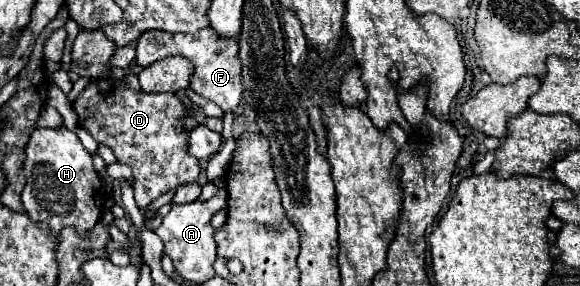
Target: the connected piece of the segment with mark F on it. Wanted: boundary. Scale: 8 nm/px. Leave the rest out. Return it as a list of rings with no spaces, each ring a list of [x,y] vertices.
[[[210,27],[198,31],[198,33],[168,33],[164,31],[148,31],[142,33],[138,39],[138,55],[136,63],[142,67],[148,67],[160,59],[172,57],[172,55],[182,55],[190,59],[196,65],[196,73],[192,75],[192,85],[190,89],[216,105],[222,107],[222,111],[234,109],[242,101],[242,63],[238,59],[238,39],[222,37]]]

